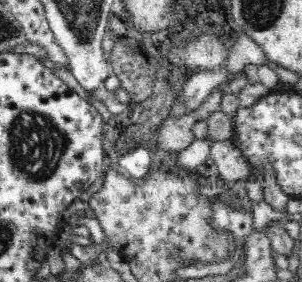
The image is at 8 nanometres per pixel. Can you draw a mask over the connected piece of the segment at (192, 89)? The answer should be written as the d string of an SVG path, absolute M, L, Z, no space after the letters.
M226 67L217 69L214 73L197 71L184 81L178 97L169 109L168 117L180 117L197 110L211 90L218 84L226 83L227 78L229 71Z

